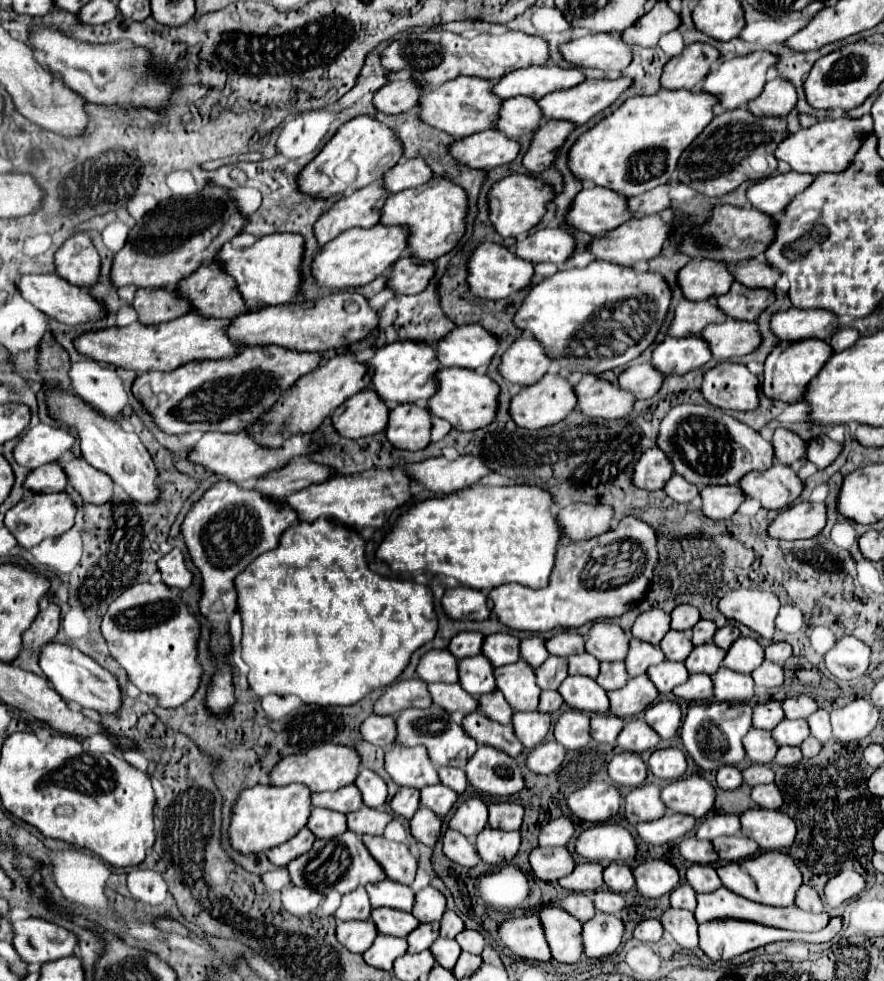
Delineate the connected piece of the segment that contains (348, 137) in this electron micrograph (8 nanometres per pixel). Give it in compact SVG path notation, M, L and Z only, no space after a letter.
M359 116L345 122L337 134L323 146L323 150L299 172L297 184L303 194L311 198L333 200L339 194L351 194L373 182L381 182L383 172L393 168L401 160L401 144L393 138L393 132L375 118Z

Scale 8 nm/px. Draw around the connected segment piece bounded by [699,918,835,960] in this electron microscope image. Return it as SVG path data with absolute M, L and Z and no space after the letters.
M717 918L717 920L709 920L705 924L699 926L699 948L711 958L711 960L729 960L733 956L739 956L743 952L755 950L759 946L765 946L769 942L777 942L777 940L801 940L801 942L827 942L831 938L835 930L831 926L827 926L825 930L817 932L817 934L803 934L803 932L789 932L789 930L779 930L779 928L771 928L771 926L763 926L757 922L749 922L749 920L737 920L737 918Z

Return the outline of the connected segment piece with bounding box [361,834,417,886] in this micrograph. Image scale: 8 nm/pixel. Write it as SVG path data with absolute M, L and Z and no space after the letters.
M361 836L369 854L379 862L389 880L411 886L417 872L417 860L409 852L407 844L389 842L383 836Z

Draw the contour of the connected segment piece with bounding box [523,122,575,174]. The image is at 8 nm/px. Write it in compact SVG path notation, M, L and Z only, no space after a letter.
M543 122L535 130L533 140L523 156L523 166L527 172L539 174L549 168L555 160L555 150L565 142L573 128L575 126L571 122Z

